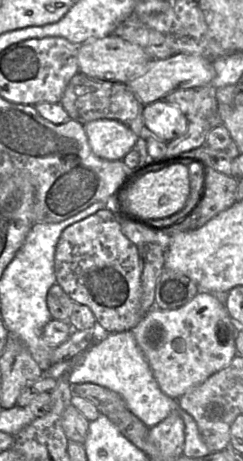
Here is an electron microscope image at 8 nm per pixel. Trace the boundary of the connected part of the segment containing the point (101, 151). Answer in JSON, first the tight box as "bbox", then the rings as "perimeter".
{"bbox":[84,119,138,160],"perimeter":[[[97,119],[84,125],[95,155],[106,160],[122,160],[133,149],[138,137],[118,120]]]}

